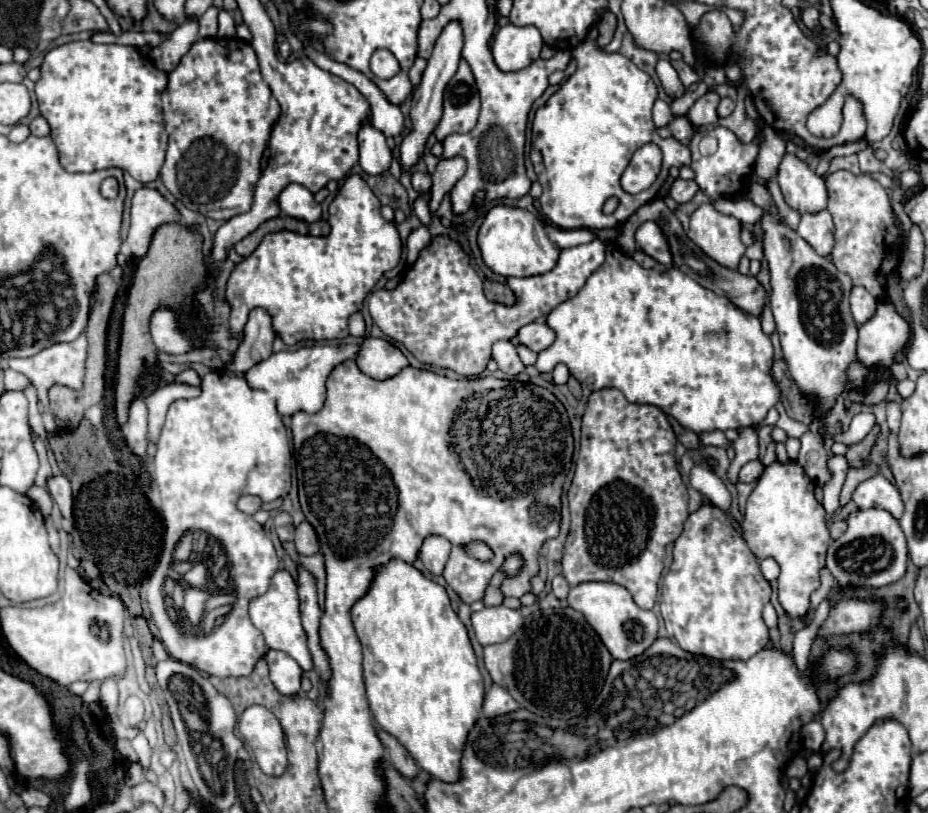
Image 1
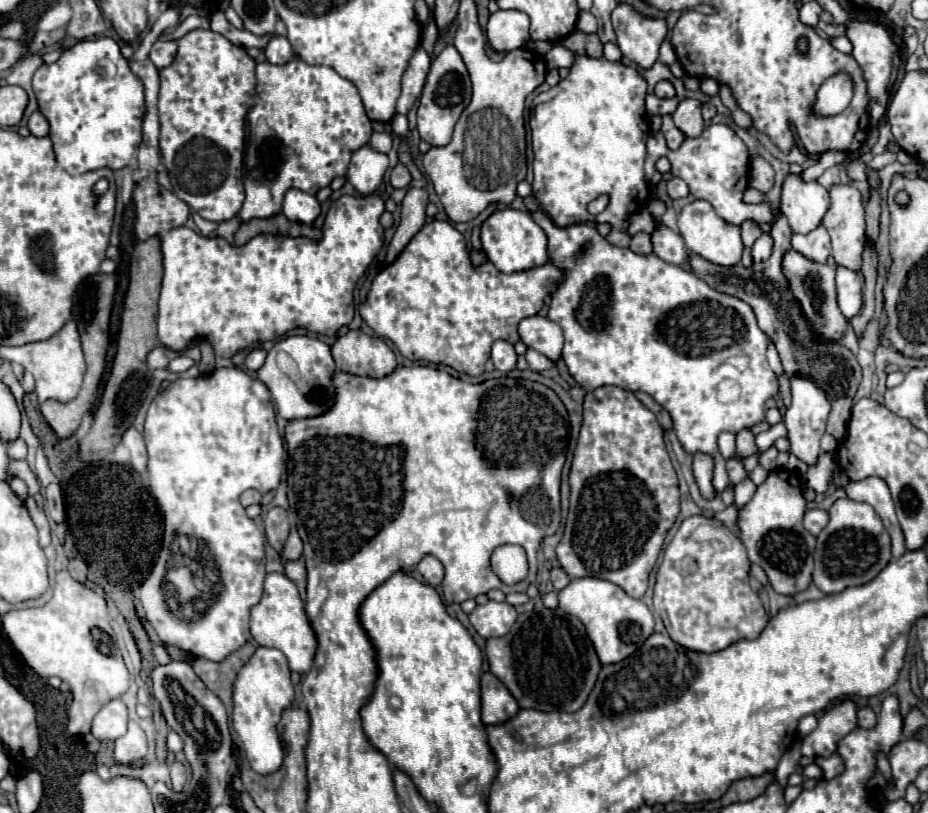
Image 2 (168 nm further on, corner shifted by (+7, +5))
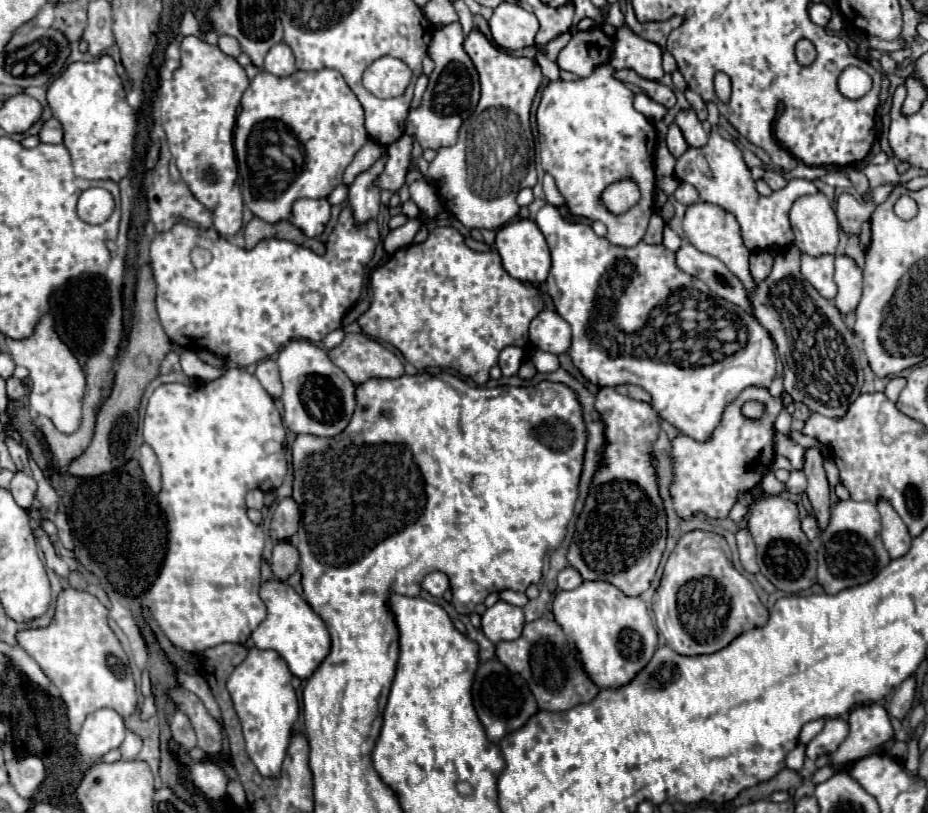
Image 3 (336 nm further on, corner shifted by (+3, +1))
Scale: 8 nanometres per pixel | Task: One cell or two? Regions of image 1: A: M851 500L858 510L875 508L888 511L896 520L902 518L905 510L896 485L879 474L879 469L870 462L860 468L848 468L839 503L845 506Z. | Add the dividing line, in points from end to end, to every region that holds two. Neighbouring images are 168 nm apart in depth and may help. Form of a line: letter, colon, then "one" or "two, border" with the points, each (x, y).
A: two, border (878, 474), (873, 474), (862, 480), (852, 491), (851, 499)

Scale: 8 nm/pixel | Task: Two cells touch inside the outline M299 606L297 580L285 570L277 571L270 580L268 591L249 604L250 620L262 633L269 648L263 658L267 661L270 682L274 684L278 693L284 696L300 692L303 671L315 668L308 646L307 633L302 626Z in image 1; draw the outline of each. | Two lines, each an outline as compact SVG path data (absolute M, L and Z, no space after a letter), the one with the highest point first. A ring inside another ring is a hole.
M279 570L270 580L268 591L249 604L249 617L254 627L264 636L269 649L287 653L306 672L314 669L315 665L310 654L307 633L302 626L299 606L297 580L288 571Z
M269 649L263 658L267 661L270 682L274 684L278 693L291 696L301 691L303 669L290 655L283 651Z

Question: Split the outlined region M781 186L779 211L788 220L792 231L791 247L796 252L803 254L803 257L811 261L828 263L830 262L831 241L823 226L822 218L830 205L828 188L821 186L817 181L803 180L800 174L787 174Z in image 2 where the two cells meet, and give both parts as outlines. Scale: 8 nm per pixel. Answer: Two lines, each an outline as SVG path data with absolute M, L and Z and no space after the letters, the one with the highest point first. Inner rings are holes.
M789 173L784 179L778 212L787 218L792 233L811 233L822 224L822 218L829 208L828 188L817 181L803 180L801 173Z
M819 224L811 233L792 233L791 247L811 261L830 262L831 241L825 226Z

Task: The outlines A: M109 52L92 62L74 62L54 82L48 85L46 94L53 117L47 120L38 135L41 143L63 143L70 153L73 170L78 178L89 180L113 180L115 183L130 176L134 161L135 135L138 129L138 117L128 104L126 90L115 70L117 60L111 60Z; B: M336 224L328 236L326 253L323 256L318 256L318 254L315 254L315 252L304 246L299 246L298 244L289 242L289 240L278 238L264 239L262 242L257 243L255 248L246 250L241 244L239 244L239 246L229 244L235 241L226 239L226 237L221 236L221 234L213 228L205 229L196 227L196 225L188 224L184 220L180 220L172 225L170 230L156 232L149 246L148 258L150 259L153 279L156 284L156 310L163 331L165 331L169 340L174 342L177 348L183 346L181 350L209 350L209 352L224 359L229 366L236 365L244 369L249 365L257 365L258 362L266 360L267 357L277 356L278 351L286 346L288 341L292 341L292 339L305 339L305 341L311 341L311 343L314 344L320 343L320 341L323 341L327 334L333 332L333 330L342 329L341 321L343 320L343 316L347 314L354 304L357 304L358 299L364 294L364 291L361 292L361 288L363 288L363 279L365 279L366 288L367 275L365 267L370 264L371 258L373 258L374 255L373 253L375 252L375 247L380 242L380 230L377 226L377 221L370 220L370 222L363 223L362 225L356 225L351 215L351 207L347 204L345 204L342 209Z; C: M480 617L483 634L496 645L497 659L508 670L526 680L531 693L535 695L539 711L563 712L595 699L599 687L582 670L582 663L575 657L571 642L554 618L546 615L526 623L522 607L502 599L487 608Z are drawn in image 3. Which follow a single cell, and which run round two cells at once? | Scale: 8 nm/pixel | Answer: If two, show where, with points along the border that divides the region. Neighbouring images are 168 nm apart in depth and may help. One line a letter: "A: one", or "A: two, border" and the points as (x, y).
A: two, border (53, 117), (62, 126), (62, 142)
B: one
C: two, border (526, 623), (516, 638), (498, 641), (495, 644)

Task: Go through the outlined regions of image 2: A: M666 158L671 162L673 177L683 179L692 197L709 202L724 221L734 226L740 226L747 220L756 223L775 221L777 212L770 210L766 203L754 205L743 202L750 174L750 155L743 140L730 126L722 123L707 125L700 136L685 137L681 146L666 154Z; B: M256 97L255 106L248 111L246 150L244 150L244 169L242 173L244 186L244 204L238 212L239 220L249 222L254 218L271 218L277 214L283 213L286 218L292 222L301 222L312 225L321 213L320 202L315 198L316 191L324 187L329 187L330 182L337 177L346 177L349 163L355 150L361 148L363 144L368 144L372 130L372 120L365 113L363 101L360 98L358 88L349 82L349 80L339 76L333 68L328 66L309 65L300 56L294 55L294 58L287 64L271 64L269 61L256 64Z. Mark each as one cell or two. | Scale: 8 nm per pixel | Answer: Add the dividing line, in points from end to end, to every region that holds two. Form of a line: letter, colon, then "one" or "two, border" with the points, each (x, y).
A: one
B: two, border (313, 195), (302, 189), (291, 187), (283, 196), (281, 203), (282, 212)

